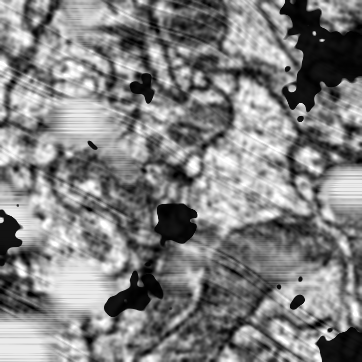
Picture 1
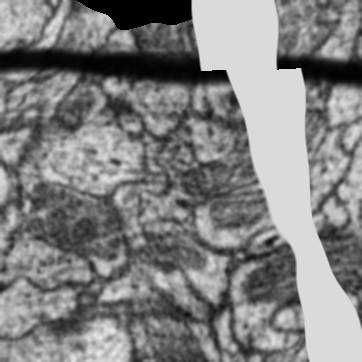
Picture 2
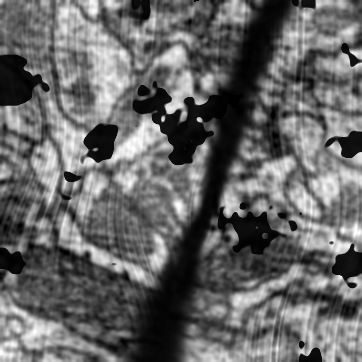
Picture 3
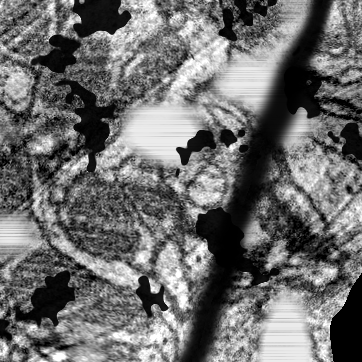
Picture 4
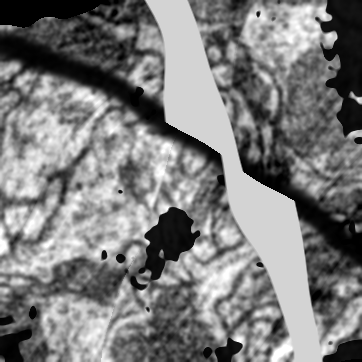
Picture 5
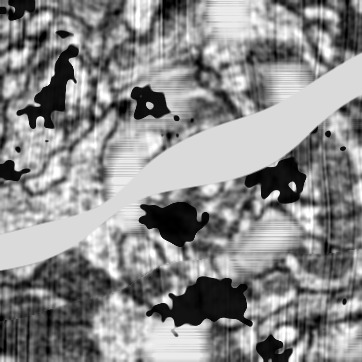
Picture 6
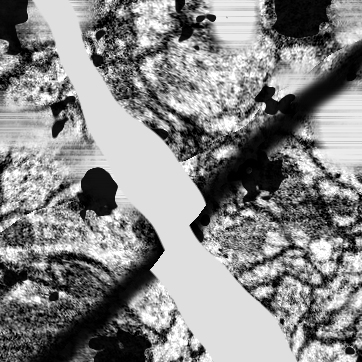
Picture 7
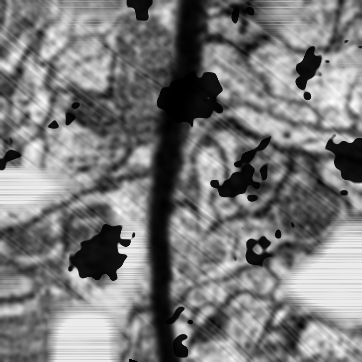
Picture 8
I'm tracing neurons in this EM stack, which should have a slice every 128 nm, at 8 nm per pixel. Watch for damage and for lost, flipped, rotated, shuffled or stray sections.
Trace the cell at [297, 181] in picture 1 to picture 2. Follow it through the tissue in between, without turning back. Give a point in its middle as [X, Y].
[62, 216]

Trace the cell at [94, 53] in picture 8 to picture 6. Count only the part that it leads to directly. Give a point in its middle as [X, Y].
[17, 58]

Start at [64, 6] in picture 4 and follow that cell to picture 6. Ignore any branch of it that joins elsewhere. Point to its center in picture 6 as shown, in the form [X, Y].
[323, 14]

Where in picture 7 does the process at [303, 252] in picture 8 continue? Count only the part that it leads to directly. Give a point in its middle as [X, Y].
[356, 269]

